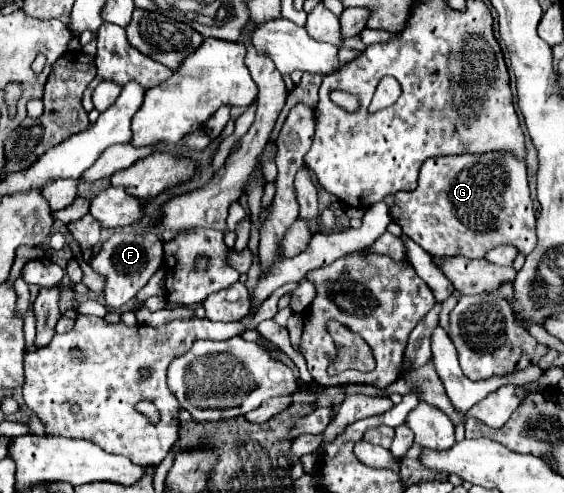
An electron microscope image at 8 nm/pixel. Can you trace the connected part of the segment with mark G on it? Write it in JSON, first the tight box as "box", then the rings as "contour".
{"box":[384,153,536,259],"contour":[[[510,153],[426,159],[420,169],[418,187],[414,191],[390,193],[386,195],[384,203],[390,209],[392,221],[398,223],[402,231],[424,251],[438,257],[464,255],[466,259],[482,259],[490,249],[498,245],[514,245],[520,253],[528,255],[536,245],[536,215],[526,181],[526,165]]]}

